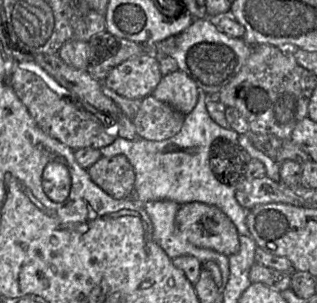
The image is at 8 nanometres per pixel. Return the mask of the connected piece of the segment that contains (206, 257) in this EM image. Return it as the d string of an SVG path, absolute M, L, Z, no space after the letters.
M169 200L149 201L144 204L153 226L153 238L172 259L182 255L194 256L201 263L214 262L221 271L223 286L228 280L229 256L191 244L177 229L175 218L180 204Z

